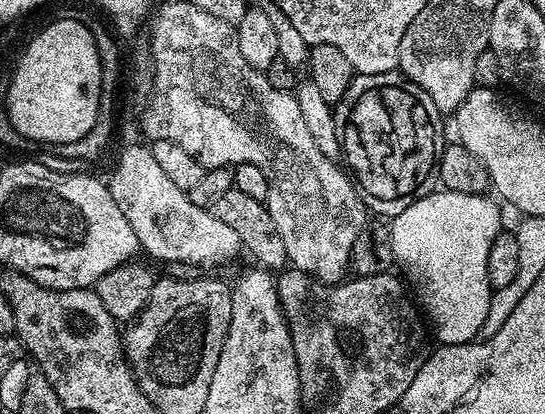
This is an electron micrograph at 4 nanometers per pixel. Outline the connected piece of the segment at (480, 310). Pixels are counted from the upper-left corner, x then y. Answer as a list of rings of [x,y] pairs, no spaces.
[[[441,189],[419,198],[414,204],[410,204],[410,208],[395,215],[391,219],[390,229],[393,259],[401,266],[405,274],[403,277],[411,289],[414,288],[429,331],[437,338],[435,341],[441,345],[473,341],[481,333],[489,314],[492,289],[486,272],[486,262],[492,243],[502,233],[499,208],[484,194],[463,194]]]

